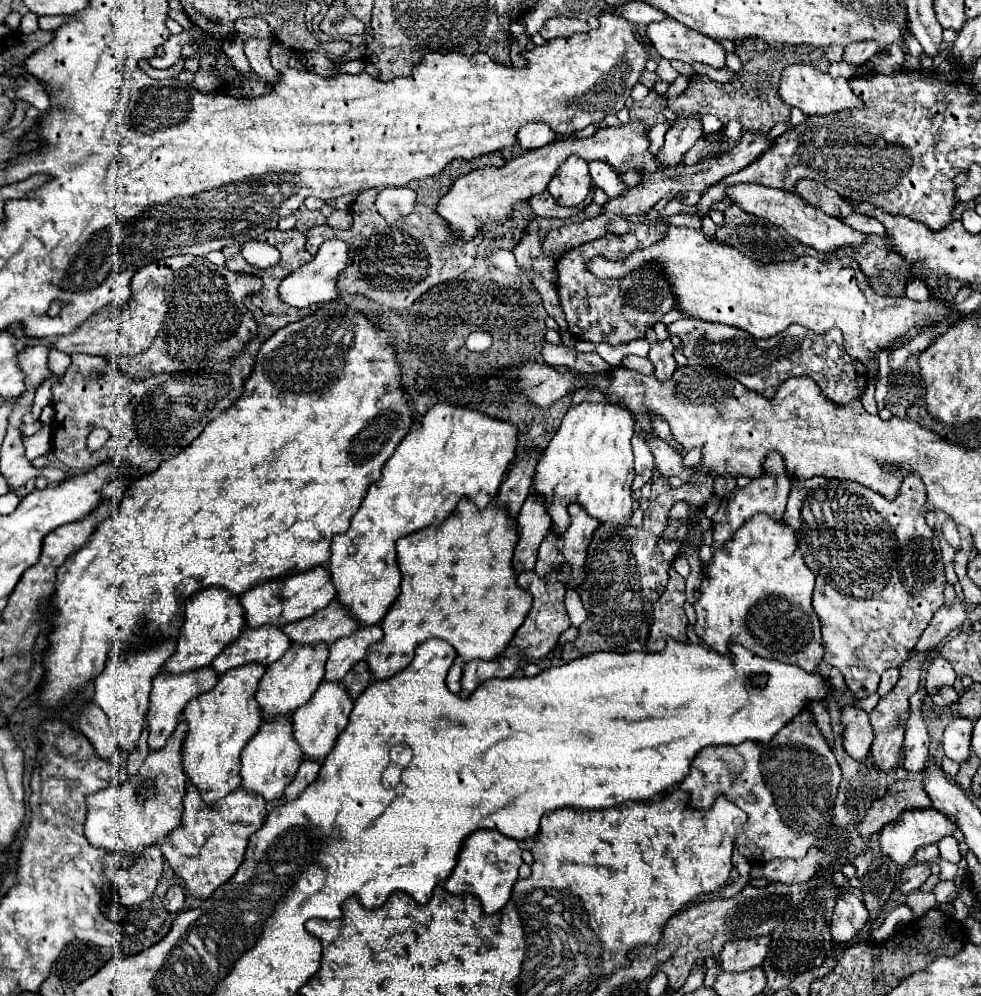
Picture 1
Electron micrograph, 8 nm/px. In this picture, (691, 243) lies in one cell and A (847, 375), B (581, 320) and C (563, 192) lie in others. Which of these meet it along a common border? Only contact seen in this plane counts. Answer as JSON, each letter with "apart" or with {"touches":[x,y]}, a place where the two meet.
{"A":{"touches":[780,332]},"B":{"touches":[636,267]},"C":"apart"}

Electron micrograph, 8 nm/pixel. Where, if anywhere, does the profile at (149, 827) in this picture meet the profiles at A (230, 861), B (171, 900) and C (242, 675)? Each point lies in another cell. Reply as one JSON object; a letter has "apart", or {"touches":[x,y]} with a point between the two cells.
{"A":{"touches":[181,816]},"B":"apart","C":{"touches":[181,750]}}

